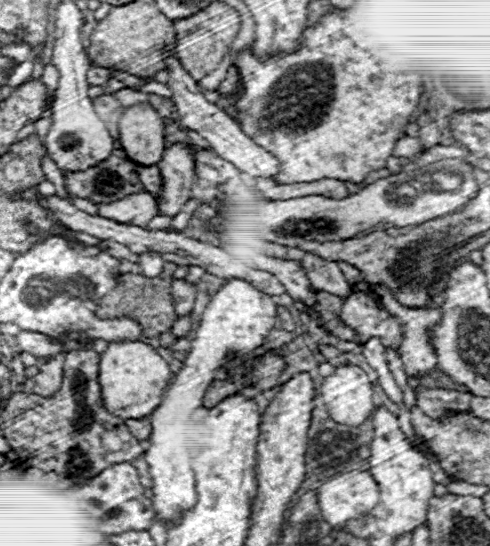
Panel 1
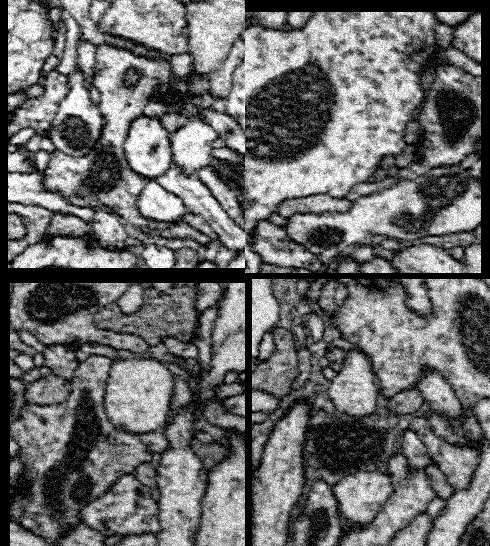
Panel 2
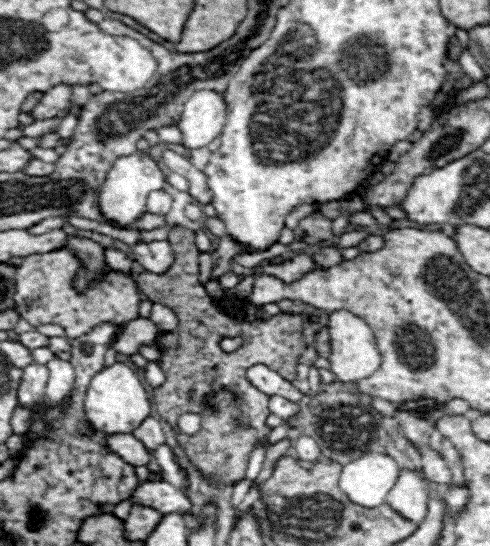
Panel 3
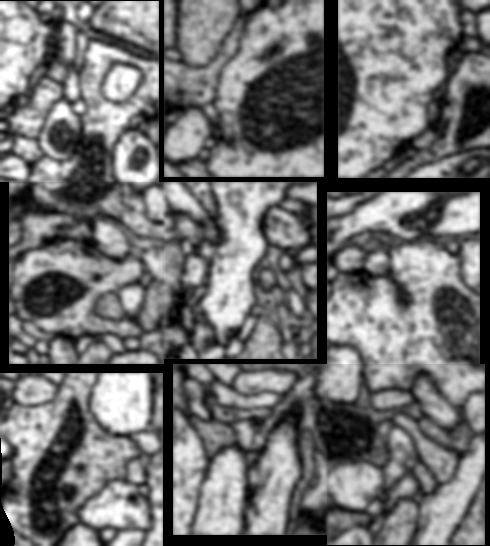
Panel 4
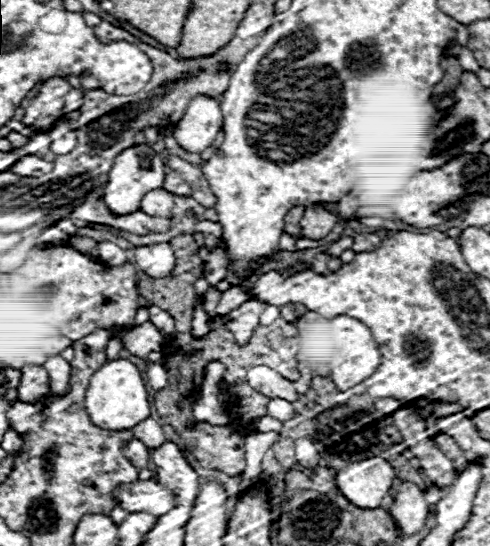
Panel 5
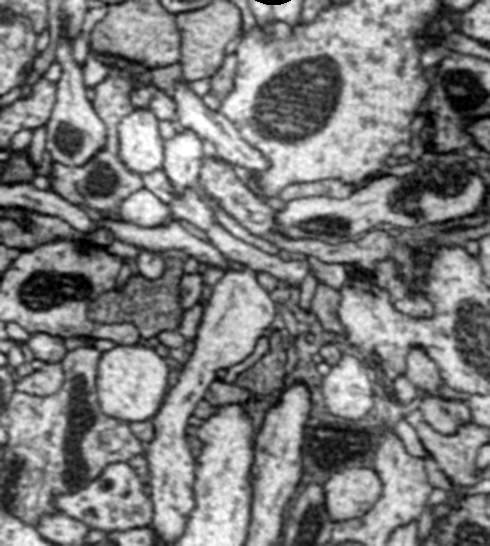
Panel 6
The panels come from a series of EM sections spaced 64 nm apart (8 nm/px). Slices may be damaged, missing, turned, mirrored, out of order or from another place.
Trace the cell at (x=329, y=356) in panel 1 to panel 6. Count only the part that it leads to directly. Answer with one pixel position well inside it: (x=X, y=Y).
(x=331, y=355)

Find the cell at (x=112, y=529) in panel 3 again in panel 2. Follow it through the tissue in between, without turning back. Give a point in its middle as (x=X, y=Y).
(x=83, y=541)

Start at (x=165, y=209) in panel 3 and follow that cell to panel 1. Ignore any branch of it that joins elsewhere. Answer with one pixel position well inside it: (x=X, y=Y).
(x=138, y=209)

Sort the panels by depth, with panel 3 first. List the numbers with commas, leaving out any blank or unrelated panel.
3, 5, 4, 2, 6, 1

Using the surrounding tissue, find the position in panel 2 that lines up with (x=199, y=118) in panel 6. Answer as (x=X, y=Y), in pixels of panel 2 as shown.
(x=207, y=113)

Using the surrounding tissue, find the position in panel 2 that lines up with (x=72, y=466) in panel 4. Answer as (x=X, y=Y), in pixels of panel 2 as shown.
(x=82, y=467)

